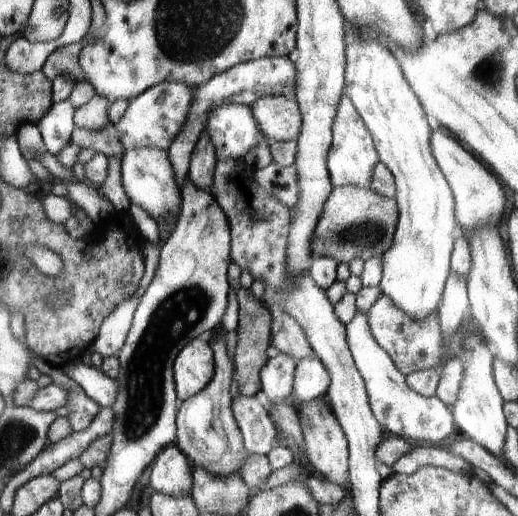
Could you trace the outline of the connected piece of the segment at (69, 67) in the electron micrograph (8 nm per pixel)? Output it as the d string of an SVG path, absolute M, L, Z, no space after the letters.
M82 41L69 44L58 48L55 52L49 54L41 71L47 72L47 76L51 76L51 80L57 78L62 73L74 75L76 82L85 81L83 70L79 68L79 54L83 48Z

